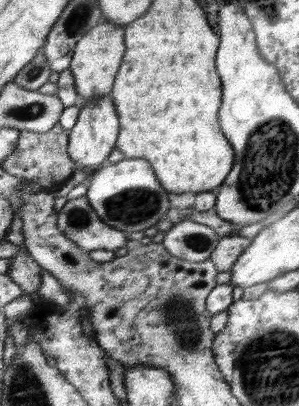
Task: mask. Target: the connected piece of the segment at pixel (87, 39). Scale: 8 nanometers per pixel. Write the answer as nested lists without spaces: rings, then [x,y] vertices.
[[[101,21],[100,25],[94,26],[80,38],[71,65],[68,68],[71,70],[75,81],[79,98],[77,106],[79,108],[89,99],[96,99],[97,97],[111,94],[116,74],[123,64],[124,53],[126,52],[125,34],[125,26]]]

